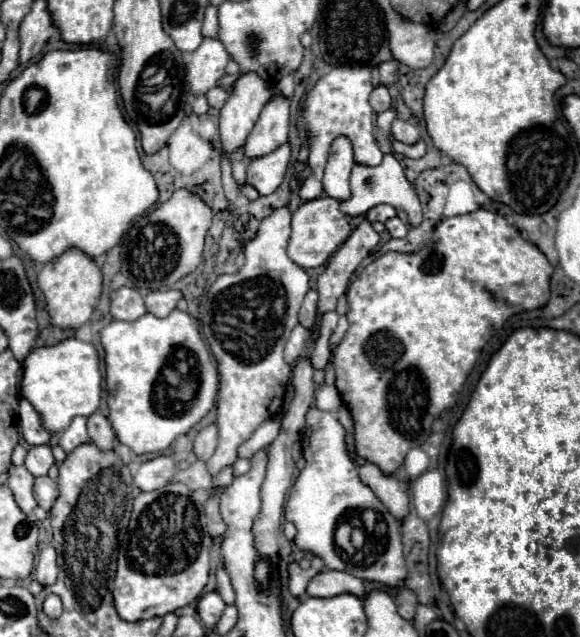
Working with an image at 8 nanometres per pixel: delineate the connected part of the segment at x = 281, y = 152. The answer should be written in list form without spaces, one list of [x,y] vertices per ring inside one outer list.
[[[290,143],[280,145],[268,155],[254,157],[246,167],[246,181],[258,189],[260,195],[270,195],[284,181],[290,161]]]

